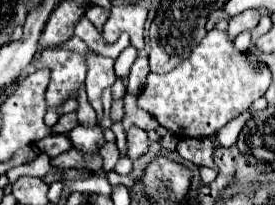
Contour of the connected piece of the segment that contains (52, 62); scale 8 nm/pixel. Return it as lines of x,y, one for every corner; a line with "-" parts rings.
63,47
44,49
37,52
32,65
35,69
49,67
53,71
53,81
45,91
47,101
47,115
45,123
53,127
57,123
57,109
71,97
79,95
79,89
85,83
85,61
75,53
65,53

